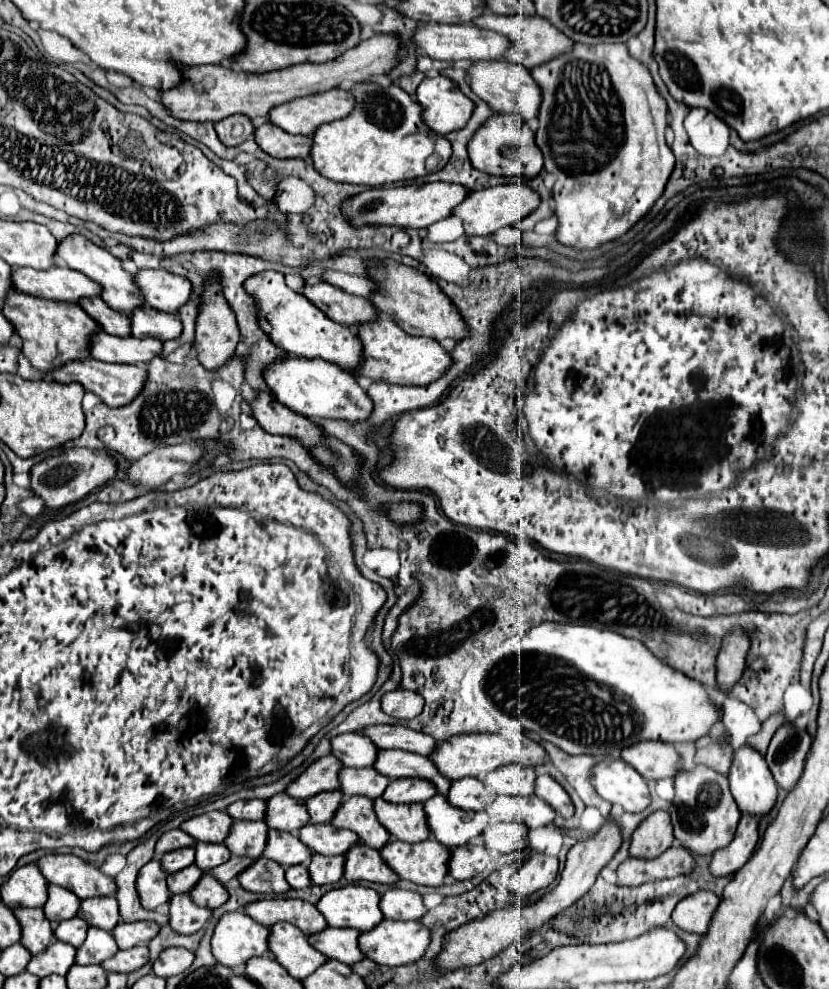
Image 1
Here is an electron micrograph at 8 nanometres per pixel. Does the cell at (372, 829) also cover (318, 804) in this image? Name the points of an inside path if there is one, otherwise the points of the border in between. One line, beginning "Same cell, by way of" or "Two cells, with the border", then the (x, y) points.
Two cells, with the border (332, 822), (335, 813), (337, 813), (339, 807), (344, 803), (345, 799)

